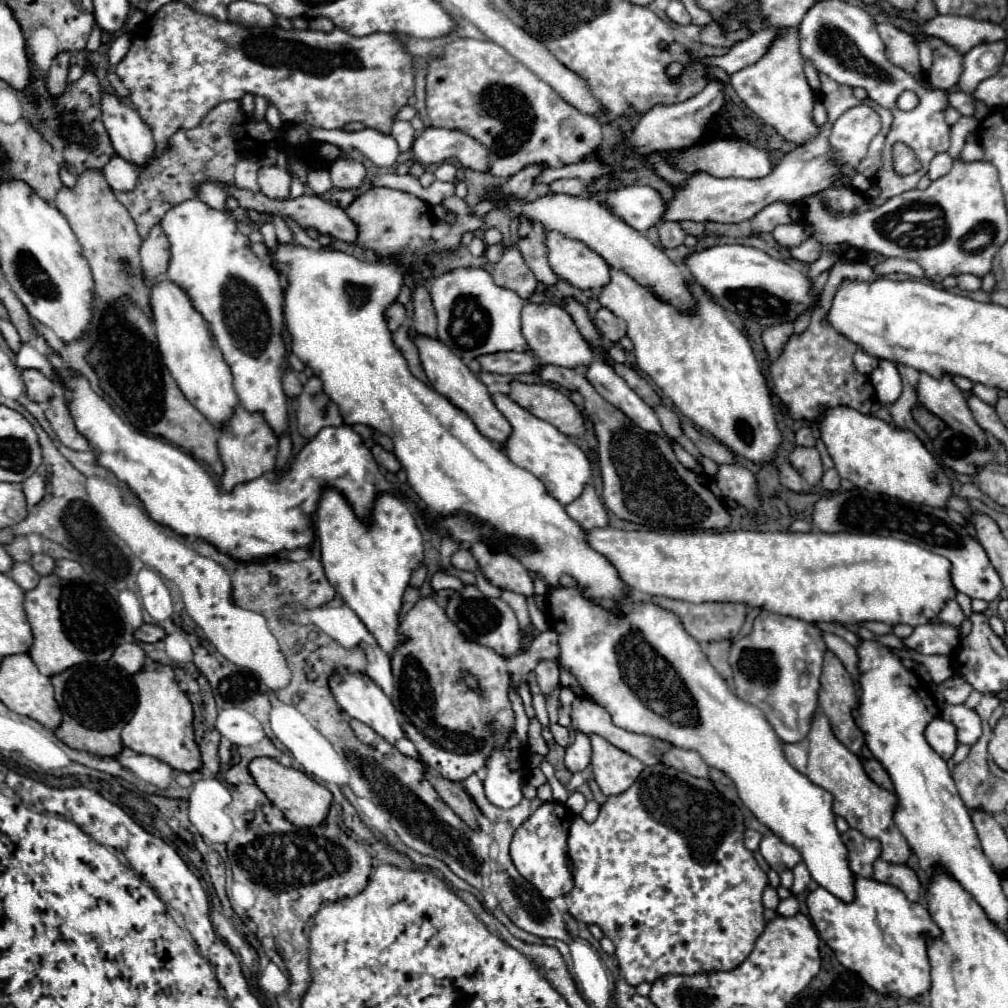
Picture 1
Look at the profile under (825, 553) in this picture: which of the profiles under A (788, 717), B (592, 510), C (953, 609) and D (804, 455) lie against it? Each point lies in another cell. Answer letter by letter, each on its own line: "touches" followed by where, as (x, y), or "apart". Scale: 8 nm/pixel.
A: touches (785, 615)
B: touches (596, 527)
C: touches (942, 607)
D: apart

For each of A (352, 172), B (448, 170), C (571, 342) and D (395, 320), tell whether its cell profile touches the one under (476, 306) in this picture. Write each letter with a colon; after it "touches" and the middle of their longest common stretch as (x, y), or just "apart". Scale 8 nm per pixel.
A: apart
B: apart
C: touches (520, 327)
D: apart

